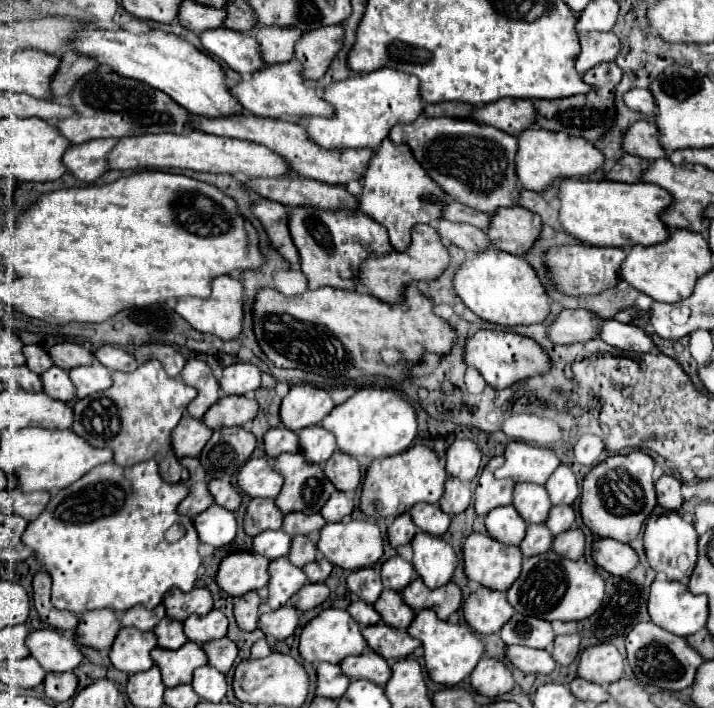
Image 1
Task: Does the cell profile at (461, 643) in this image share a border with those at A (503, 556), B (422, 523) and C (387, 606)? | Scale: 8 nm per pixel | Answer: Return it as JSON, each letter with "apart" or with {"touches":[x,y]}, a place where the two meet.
{"A":"apart","B":"apart","C":{"touches":[411,621]}}

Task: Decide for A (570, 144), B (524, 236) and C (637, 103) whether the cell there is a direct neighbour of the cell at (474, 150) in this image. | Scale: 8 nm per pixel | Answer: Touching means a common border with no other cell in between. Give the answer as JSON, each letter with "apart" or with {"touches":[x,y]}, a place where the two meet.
{"A":{"touches":[515,164]},"B":{"touches":[503,207]},"C":"apart"}

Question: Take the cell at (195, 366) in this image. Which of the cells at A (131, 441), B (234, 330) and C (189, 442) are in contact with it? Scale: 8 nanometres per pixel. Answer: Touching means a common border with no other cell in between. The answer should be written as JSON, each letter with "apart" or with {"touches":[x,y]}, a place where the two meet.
{"A":{"touches":[193,388]},"B":"apart","C":{"touches":[192,416]}}

